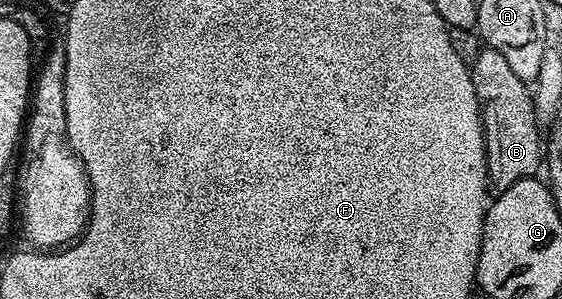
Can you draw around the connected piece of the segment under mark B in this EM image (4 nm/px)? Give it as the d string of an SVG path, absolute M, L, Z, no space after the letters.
M484 48L480 56L476 56L476 64L470 67L472 84L476 88L478 107L482 109L482 132L486 136L486 180L491 195L503 194L516 180L535 177L544 166L544 138L540 133L538 117L534 111L534 96L531 87L508 65L508 60L500 56L500 52Z

